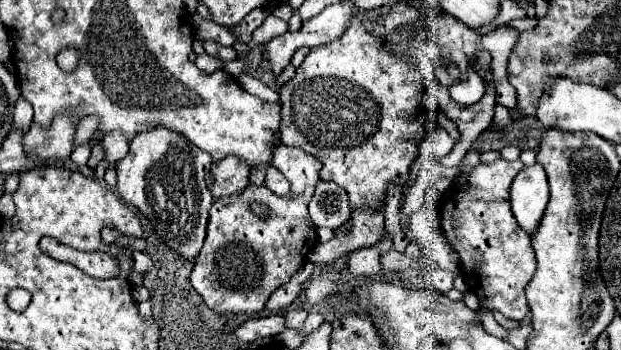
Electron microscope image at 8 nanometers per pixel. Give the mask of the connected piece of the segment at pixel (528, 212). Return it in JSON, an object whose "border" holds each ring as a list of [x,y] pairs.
{"border":[[[533,164],[529,168],[523,168],[511,184],[511,198],[509,198],[511,210],[523,230],[535,232],[545,212],[547,200],[549,200],[549,186],[543,166]]]}

